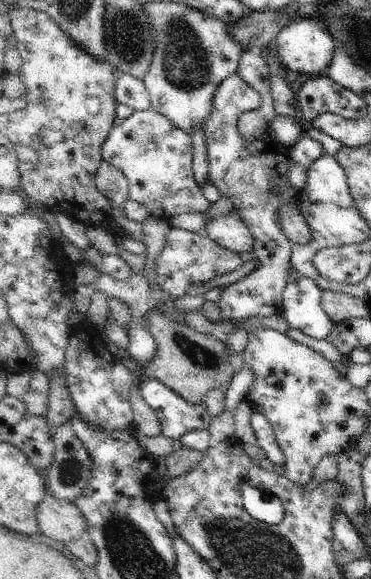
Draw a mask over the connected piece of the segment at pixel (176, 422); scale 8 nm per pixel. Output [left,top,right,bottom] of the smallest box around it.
[142,379,212,441]

